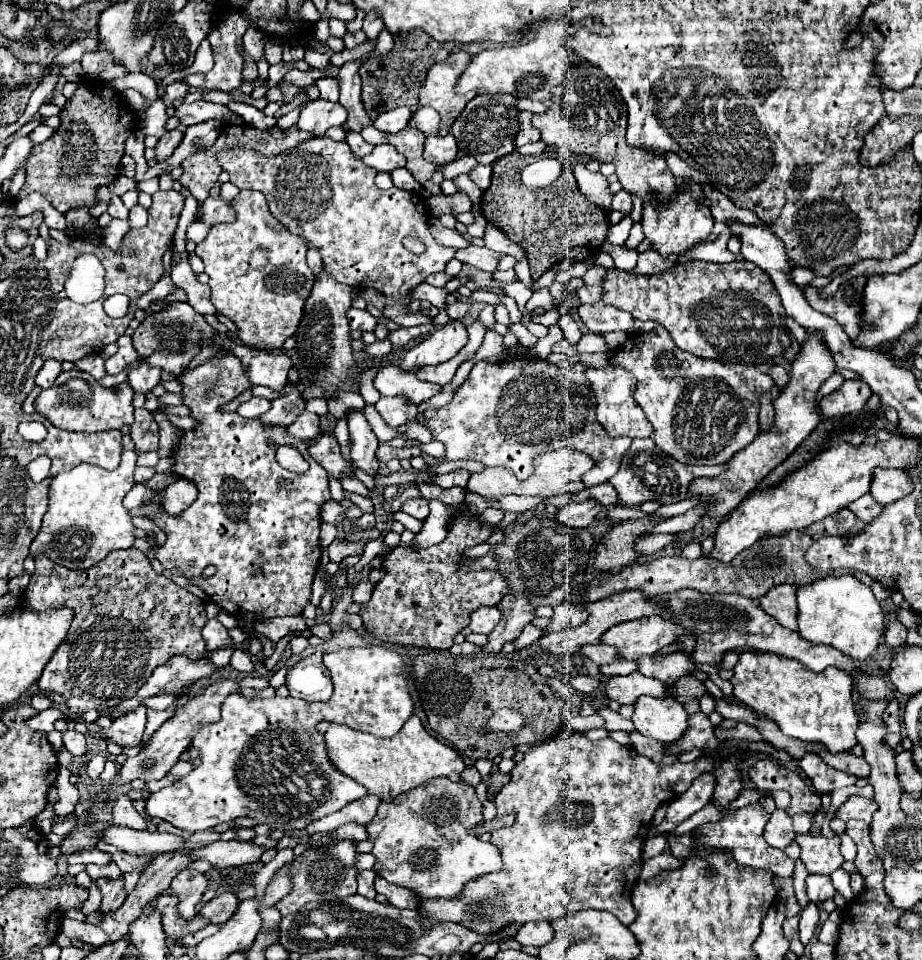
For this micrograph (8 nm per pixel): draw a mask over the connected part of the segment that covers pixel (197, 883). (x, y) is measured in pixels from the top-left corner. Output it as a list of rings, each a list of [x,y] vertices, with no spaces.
[[[183,870],[173,878],[171,890],[179,898],[177,910],[183,920],[191,920],[193,916],[197,916],[195,908],[203,896],[205,888],[207,888],[207,878],[195,870]]]

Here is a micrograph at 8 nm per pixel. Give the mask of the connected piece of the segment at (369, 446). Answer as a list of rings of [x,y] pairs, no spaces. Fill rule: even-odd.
[[[361,410],[347,412],[347,424],[349,424],[349,434],[351,434],[353,466],[361,468],[367,474],[375,474],[379,468],[379,462],[375,458],[375,450],[377,450],[375,432],[371,430]]]

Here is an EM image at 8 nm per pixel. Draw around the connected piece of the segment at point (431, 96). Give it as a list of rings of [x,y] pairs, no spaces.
[[[463,48],[453,50],[445,62],[433,64],[429,68],[427,80],[419,92],[419,104],[431,106],[441,114],[441,136],[449,134],[455,118],[461,114],[465,104],[477,96],[477,92],[455,94],[457,80],[461,78],[461,72],[467,68],[471,58],[473,56]]]

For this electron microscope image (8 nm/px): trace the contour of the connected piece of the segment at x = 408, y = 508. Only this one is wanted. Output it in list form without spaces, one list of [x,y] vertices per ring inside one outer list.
[[[421,496],[421,498],[409,498],[405,504],[403,504],[403,512],[407,512],[407,514],[411,514],[413,518],[417,518],[417,520],[425,520],[427,518],[427,514],[429,514],[429,506],[427,506],[429,502]]]

